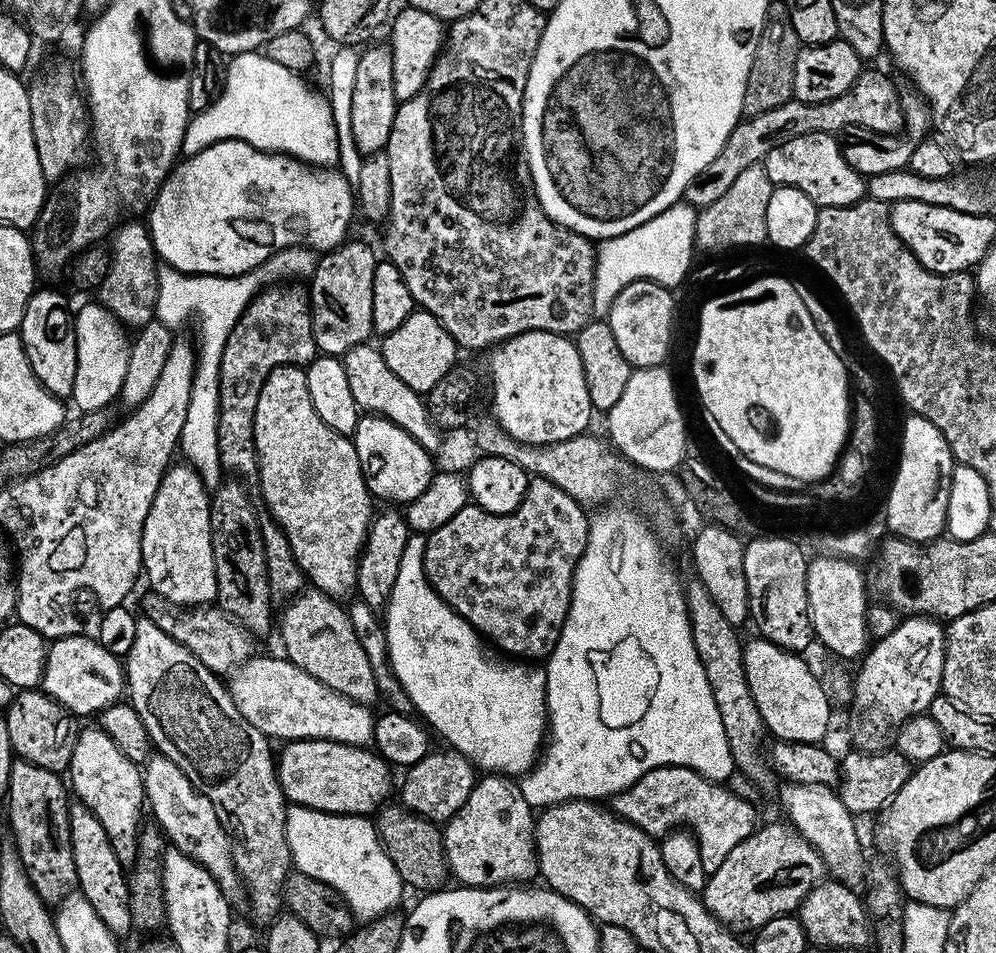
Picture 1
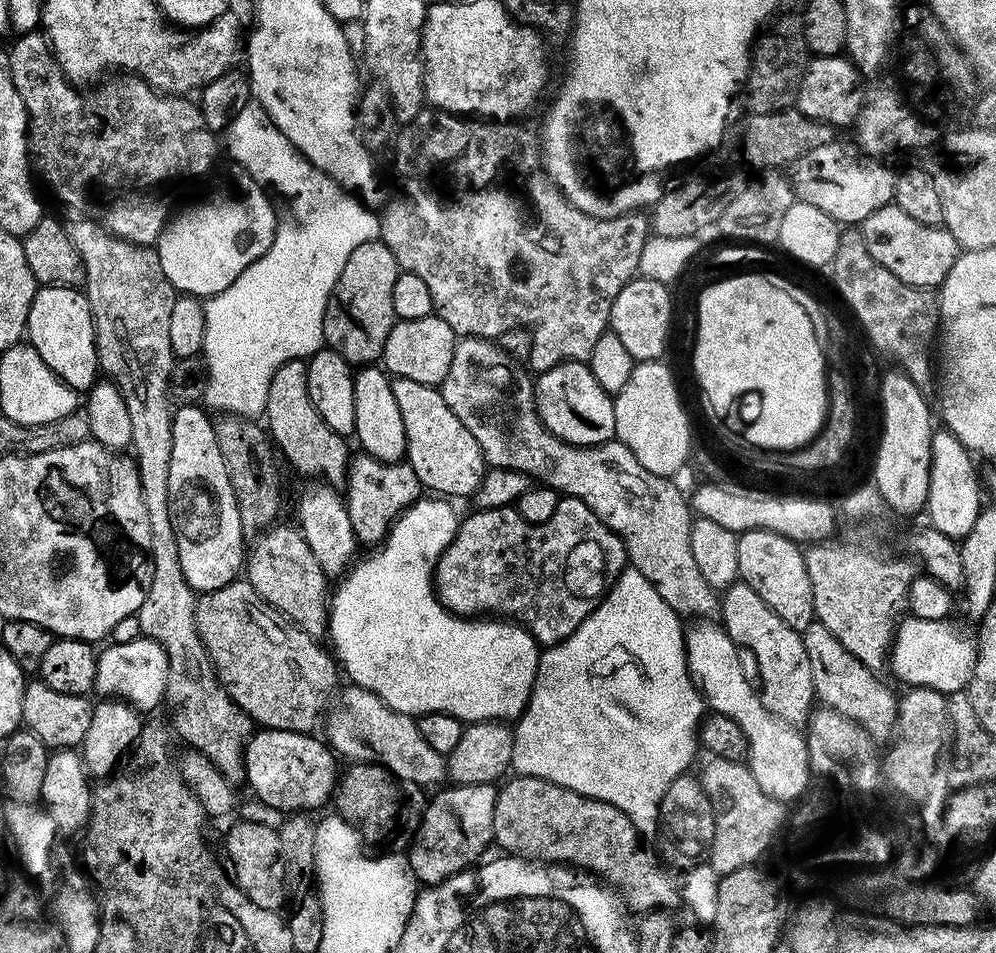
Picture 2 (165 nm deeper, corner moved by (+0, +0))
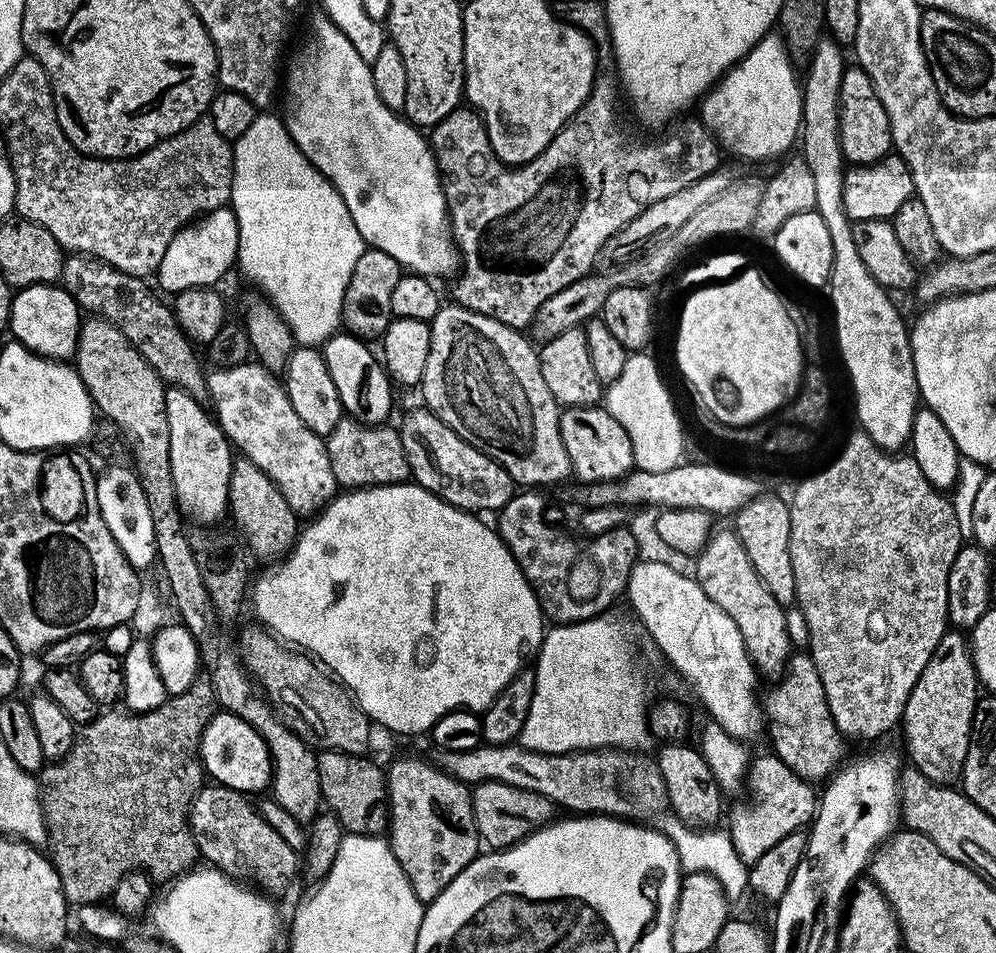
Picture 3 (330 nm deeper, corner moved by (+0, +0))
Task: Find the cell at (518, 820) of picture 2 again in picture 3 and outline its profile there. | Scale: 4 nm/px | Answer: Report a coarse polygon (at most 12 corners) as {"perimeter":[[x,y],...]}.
{"perimeter":[[502,782],[471,789],[476,833],[503,850],[553,819],[542,794]]}

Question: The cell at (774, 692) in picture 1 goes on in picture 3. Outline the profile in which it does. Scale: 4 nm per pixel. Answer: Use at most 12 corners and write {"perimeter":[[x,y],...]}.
{"perimeter":[[731,527],[696,557],[697,583],[738,626],[757,669],[793,651],[785,605]]}

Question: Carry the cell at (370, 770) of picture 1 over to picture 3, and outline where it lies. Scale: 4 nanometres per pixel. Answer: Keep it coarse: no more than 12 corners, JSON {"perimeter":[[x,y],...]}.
{"perimeter":[[232,712],[205,726],[200,761],[215,783],[253,794],[272,783],[266,742]]}

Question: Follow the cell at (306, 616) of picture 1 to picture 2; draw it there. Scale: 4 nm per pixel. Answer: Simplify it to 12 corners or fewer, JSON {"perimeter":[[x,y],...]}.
{"perimeter":[[299,531],[255,537],[246,579],[269,609],[315,638],[329,581]]}

